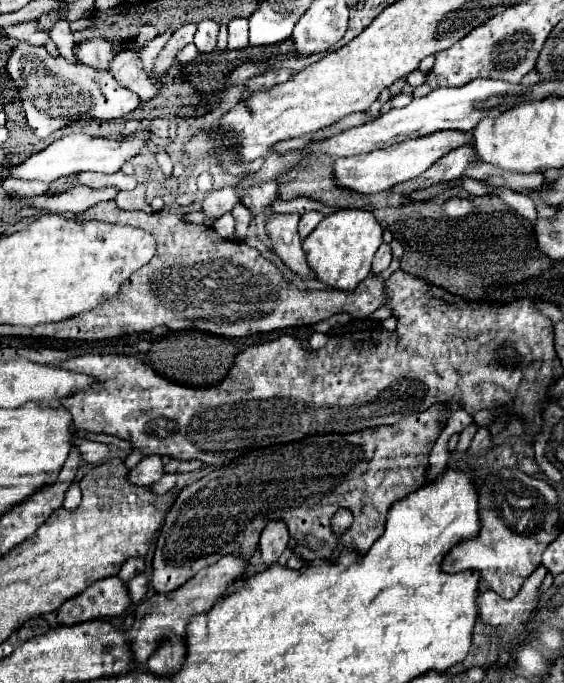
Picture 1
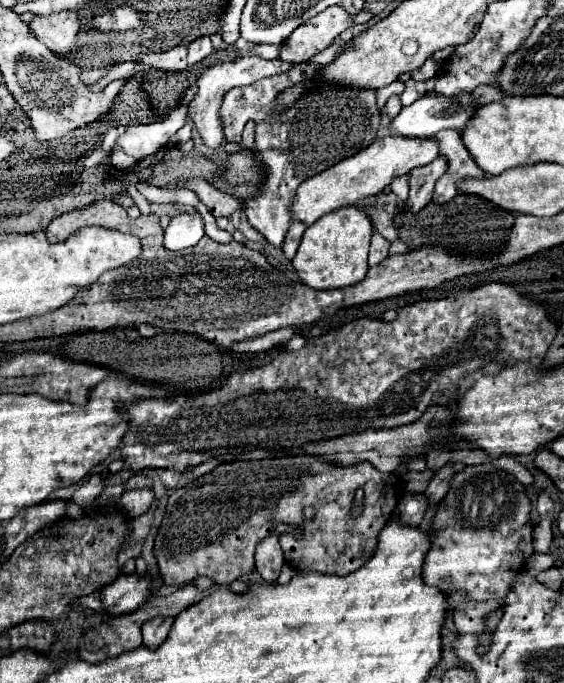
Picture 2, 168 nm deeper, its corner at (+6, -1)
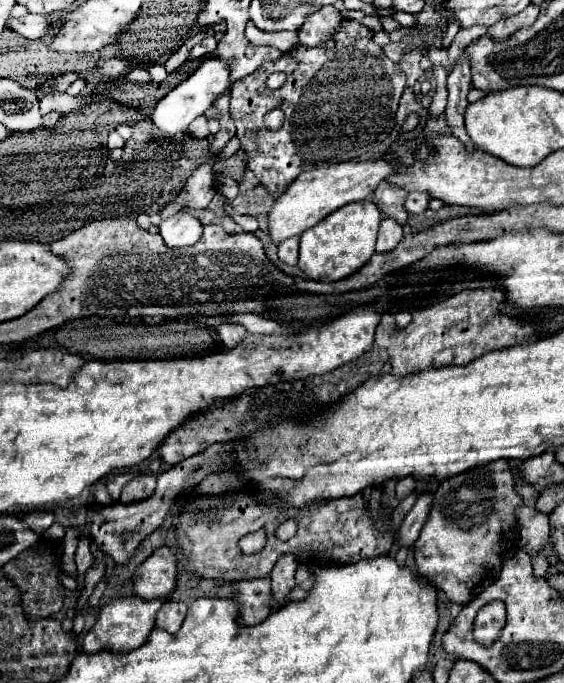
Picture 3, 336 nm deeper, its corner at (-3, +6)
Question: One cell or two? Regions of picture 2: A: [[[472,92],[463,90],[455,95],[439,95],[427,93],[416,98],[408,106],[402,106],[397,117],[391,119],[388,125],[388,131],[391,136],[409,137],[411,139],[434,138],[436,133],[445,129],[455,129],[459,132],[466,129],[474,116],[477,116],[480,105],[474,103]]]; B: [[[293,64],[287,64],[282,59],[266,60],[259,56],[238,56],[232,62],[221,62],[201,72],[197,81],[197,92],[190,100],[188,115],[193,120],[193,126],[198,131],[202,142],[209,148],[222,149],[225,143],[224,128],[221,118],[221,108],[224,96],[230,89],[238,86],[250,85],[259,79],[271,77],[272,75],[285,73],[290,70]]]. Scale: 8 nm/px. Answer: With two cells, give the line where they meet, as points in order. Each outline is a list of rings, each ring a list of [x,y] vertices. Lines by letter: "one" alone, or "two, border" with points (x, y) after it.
A: one
B: one

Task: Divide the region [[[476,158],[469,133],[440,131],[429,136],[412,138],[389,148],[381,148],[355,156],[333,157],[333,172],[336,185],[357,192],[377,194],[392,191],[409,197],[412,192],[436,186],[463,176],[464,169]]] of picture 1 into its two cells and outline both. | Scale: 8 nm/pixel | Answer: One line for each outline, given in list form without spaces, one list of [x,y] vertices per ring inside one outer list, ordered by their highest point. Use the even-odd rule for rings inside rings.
[[[440,131],[429,136],[412,138],[398,144],[390,145],[389,148],[381,148],[369,153],[355,156],[333,157],[333,172],[336,185],[341,188],[357,192],[357,194],[377,194],[390,191],[393,186],[411,180],[415,176],[423,175],[435,164],[439,158],[448,152],[472,143],[469,133],[459,131]]]
[[[472,143],[464,144],[448,152],[432,164],[423,175],[415,176],[401,184],[393,186],[390,191],[402,196],[409,197],[412,192],[436,186],[440,182],[448,182],[463,176],[464,169],[471,165],[476,158],[476,152]]]

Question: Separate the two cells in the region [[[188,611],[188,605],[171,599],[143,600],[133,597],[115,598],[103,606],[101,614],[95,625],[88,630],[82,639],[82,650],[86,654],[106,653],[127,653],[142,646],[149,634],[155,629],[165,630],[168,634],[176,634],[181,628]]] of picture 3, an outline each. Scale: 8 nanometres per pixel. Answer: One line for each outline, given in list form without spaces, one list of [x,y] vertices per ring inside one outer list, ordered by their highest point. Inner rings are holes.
[[[136,595],[108,601],[101,609],[101,614],[99,614],[95,625],[88,630],[82,639],[83,653],[127,653],[135,650],[138,646],[142,646],[147,641],[149,634],[155,629],[156,615],[164,602],[166,599],[143,600]]]
[[[166,599],[163,606],[158,610],[155,625],[168,634],[176,634],[181,628],[188,611],[188,605],[171,599]]]

